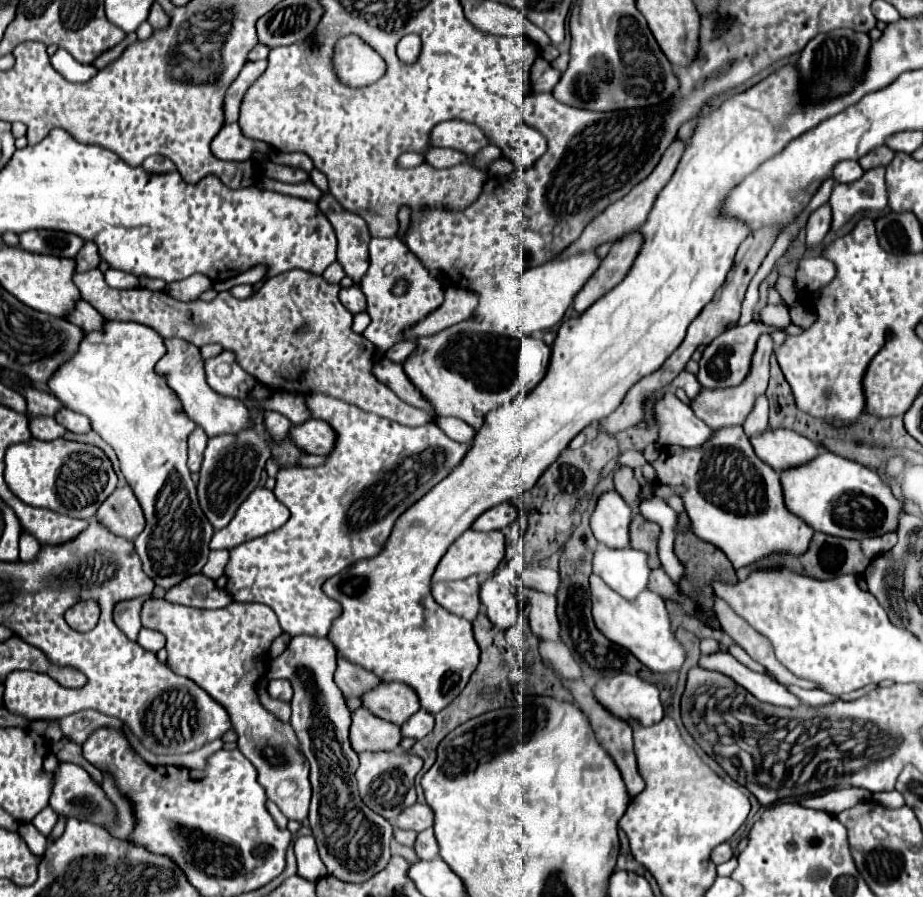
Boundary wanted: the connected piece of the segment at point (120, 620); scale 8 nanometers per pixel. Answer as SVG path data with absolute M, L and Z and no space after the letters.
M131 599L131 601L121 601L115 605L115 625L131 639L137 641L139 629L141 629L141 619L139 619L139 611L141 611L141 603L145 599Z

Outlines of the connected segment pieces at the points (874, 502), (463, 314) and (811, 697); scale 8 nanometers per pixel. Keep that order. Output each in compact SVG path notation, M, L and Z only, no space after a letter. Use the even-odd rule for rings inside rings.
M823 451L817 461L793 469L793 473L781 473L781 485L785 491L785 503L807 521L815 531L829 533L833 537L857 539L881 537L895 533L899 515L903 513L903 501L891 491L891 485L883 481L875 471L831 451Z
M447 287L445 289L445 301L441 307L431 311L423 321L411 325L405 329L403 337L407 339L421 339L427 335L435 335L455 323L461 323L471 317L473 309L479 303L479 295L469 289L459 287Z
M789 687L789 691L793 691L803 705L811 705L811 707L823 707L823 705L831 705L833 701L837 701L837 697L825 693L825 691L819 691L819 689L813 689L813 691L805 691L801 687Z

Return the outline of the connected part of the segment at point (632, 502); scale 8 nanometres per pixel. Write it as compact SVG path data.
M621 467L615 473L615 489L617 493L625 499L625 503L633 509L633 513L639 513L639 503L641 503L641 485L633 477L631 467Z

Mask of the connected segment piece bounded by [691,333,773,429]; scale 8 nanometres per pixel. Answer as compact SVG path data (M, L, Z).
M765 333L757 341L757 351L753 355L753 369L749 371L749 377L743 381L743 385L737 385L737 389L703 389L701 395L691 401L691 407L697 413L697 417L701 417L711 429L725 429L725 427L743 425L747 415L753 411L755 399L759 395L763 395L767 389L771 353L773 353L773 339L771 339L771 333Z

